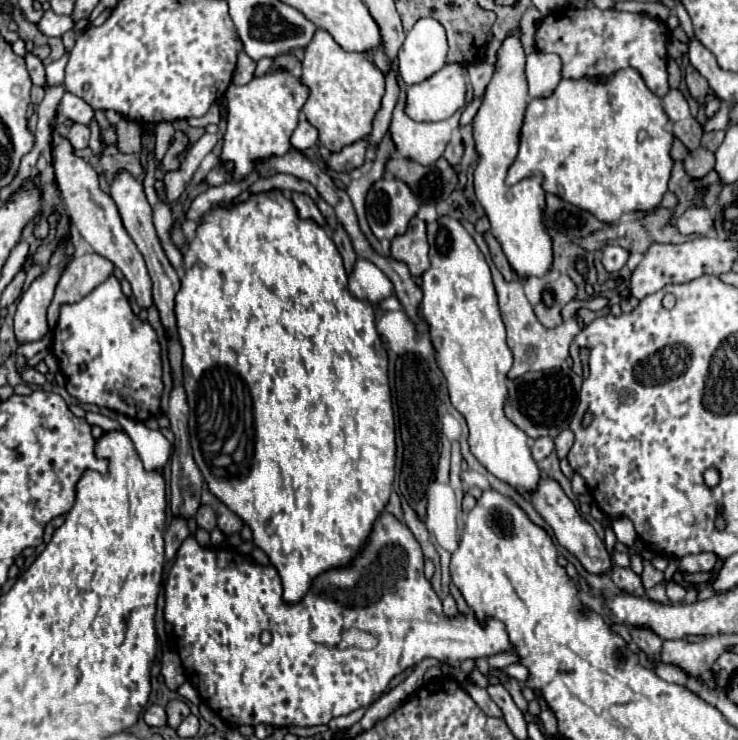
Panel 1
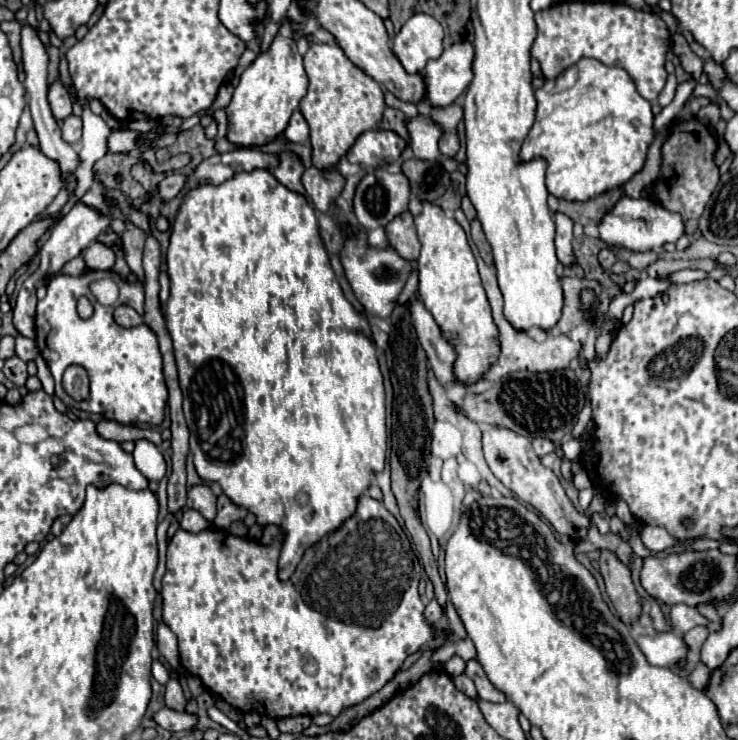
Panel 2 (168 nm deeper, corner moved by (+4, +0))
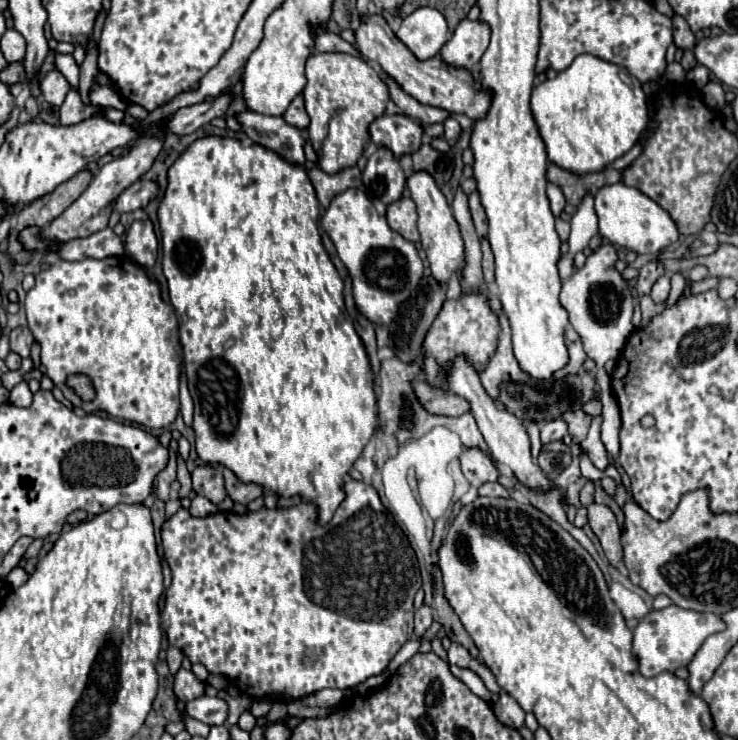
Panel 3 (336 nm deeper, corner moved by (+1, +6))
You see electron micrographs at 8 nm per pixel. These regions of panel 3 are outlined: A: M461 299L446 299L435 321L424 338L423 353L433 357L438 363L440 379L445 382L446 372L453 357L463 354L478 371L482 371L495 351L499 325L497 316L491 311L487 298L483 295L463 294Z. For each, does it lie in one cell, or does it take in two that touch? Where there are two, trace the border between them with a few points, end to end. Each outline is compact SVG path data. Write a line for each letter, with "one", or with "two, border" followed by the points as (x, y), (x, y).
A: one

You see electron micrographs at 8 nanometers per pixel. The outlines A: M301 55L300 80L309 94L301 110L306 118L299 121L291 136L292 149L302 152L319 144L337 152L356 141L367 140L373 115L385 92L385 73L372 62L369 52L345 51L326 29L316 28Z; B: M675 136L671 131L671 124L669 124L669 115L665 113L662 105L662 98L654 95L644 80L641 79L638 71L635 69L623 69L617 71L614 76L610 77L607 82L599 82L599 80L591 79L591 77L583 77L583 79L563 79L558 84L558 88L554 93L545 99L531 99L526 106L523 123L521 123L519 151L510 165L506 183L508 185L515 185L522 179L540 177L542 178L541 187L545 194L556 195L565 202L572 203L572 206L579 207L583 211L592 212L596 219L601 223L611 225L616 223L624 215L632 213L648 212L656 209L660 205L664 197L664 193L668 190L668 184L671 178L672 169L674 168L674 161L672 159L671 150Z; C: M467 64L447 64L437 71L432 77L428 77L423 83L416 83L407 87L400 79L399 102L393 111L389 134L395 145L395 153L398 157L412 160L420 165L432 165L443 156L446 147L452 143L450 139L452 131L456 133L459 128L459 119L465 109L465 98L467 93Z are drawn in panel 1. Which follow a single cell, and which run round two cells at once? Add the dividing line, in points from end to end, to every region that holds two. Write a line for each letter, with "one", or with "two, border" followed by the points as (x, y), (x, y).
A: two, border (305, 120), (317, 131), (319, 143)
B: one
C: two, border (407, 87), (404, 95), (403, 111), (416, 121), (436, 121), (448, 118), (464, 107)

